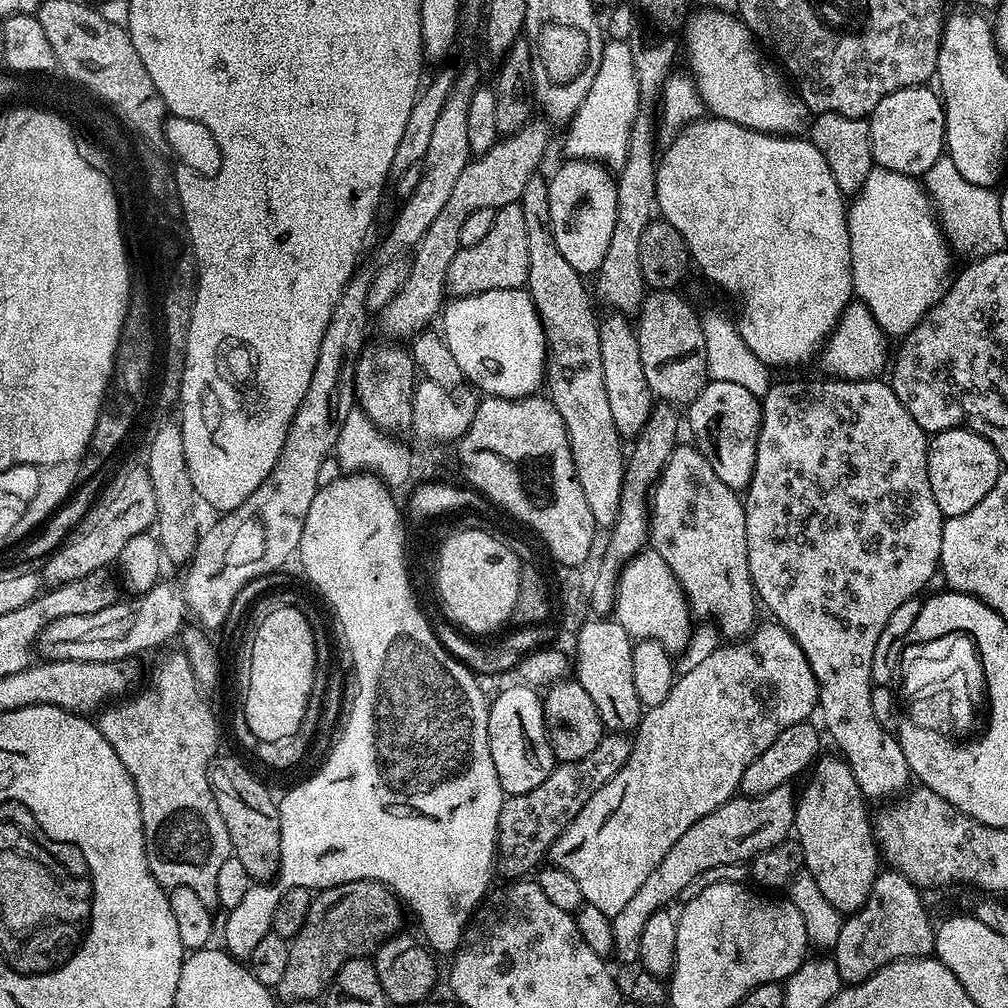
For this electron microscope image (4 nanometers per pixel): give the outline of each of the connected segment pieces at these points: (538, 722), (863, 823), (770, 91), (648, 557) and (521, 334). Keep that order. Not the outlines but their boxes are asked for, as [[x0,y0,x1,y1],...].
[[488,684,558,797],[794,754,882,914],[686,6,810,134],[614,546,694,654],[442,288,548,400]]

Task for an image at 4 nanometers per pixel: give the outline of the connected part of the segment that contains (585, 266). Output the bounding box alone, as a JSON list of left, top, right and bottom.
[548,158,618,274]

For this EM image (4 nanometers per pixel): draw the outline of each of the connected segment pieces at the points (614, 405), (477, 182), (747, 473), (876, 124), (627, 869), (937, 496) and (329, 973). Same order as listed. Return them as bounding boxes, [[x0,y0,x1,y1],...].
[[600,314,654,438],[378,118,550,342],[686,380,761,490],[867,84,945,178],[547,622,820,918],[928,428,1001,518],[275,880,403,1002]]

